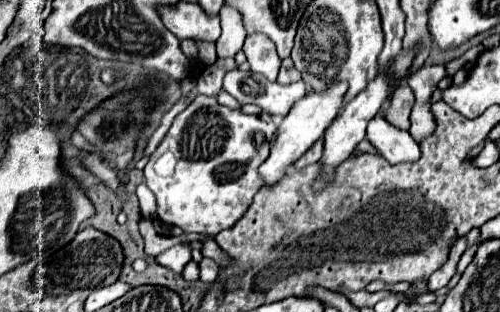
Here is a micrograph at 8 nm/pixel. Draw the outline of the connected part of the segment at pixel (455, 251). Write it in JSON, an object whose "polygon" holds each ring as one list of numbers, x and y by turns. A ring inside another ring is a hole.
{"polygon":[[465,237,463,239,457,239,457,243,453,245,453,249,451,249,451,253,449,253,449,259,447,259,447,263,443,265,443,267,439,267,431,277,429,277,429,289,431,291,437,291,437,289,443,289,447,283,449,283,449,279,455,275,455,265,457,265,457,261,459,261,459,257,461,257,461,253,465,251]]}

